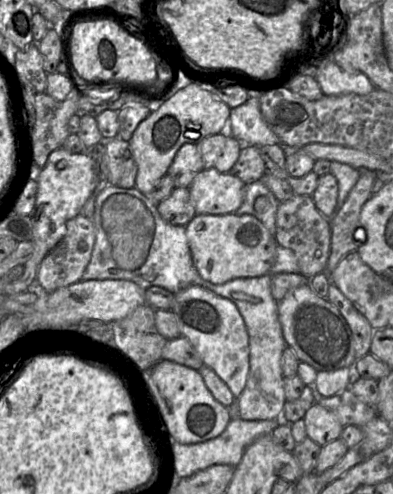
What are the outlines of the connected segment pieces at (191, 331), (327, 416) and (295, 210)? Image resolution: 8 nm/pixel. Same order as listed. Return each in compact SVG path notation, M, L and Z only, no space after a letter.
M191 285L175 293L171 311L176 315L181 336L187 338L195 348L205 366L212 369L229 387L235 398L242 393L249 373L249 337L244 320L230 300L198 285Z
M314 403L304 416L306 435L319 446L340 438L344 426L329 409Z
M295 194L292 198L280 202L276 213L275 238L279 246L293 251L299 274L310 280L325 272L330 255L330 222L317 210L311 196Z

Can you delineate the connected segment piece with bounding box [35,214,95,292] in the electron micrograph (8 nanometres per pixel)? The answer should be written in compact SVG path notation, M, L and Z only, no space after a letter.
M82 214L70 219L63 238L42 260L35 279L35 288L42 292L53 292L80 281L90 261L94 243L95 227L92 220Z

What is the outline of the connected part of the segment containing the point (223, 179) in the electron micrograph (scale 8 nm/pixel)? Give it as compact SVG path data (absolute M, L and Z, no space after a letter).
M210 168L201 170L188 189L197 215L224 215L242 205L245 187L234 175Z

